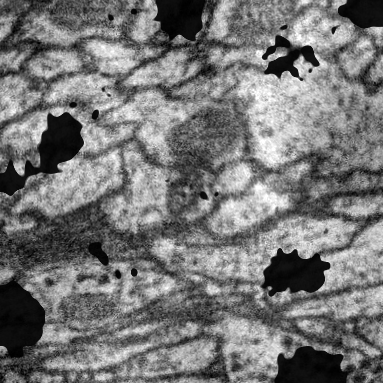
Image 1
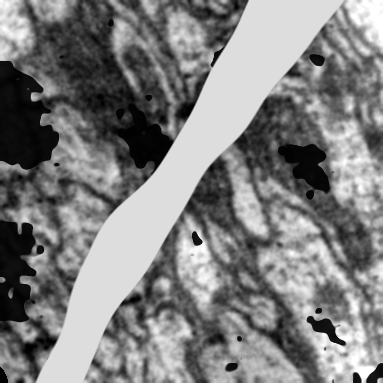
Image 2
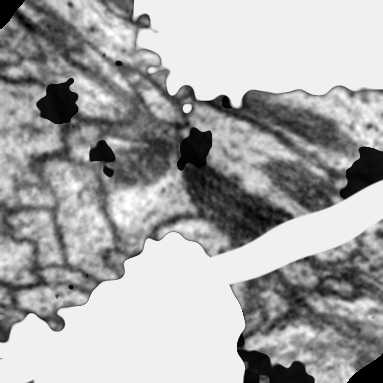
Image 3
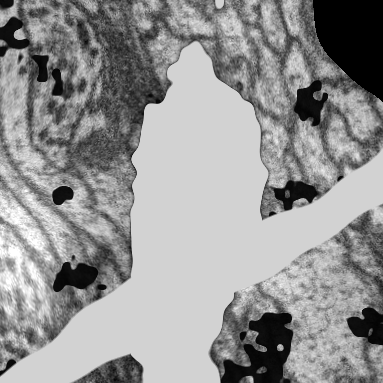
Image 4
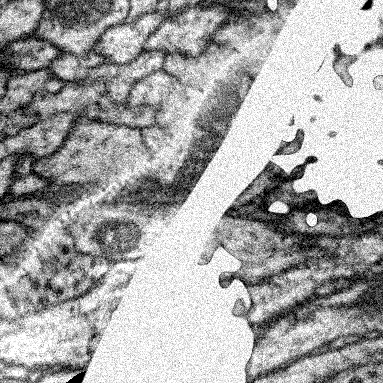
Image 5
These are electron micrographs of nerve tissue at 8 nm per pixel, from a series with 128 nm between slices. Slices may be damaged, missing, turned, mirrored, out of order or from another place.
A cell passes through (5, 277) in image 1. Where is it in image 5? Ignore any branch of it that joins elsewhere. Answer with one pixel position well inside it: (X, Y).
(1, 238)

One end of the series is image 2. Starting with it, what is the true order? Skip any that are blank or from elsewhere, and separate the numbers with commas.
2, 3, 5, 4, 1

